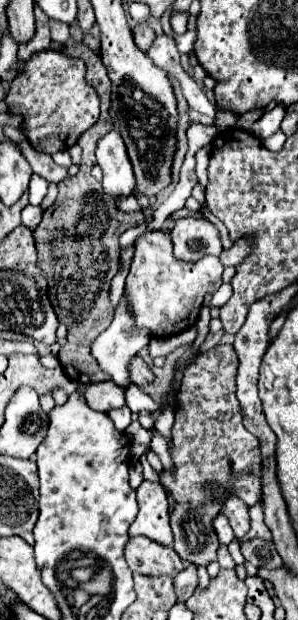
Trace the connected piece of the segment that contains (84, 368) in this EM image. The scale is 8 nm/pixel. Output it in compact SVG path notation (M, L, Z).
M83 162L77 176L69 176L57 184L57 200L43 212L41 224L33 230L39 256L37 264L41 264L45 278L49 278L53 310L59 322L69 330L69 378L79 384L107 380L91 354L91 344L113 320L107 296L111 278L117 274L121 252L119 236L127 228L145 222L143 212L121 212L117 204L113 204L113 198L109 198L91 176L91 166L93 164Z

